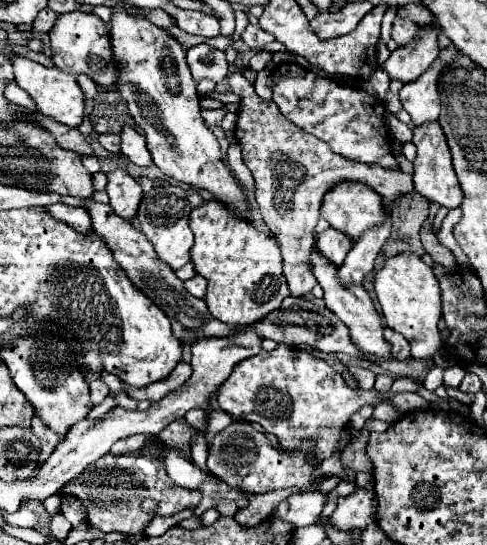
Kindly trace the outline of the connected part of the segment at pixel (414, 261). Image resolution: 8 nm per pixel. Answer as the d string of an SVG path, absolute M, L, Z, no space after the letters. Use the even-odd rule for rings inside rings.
M401 253L387 259L383 269L375 275L375 293L387 327L401 333L411 343L413 357L433 357L441 349L443 343L437 329L437 323L443 315L441 287L433 269L415 253Z

